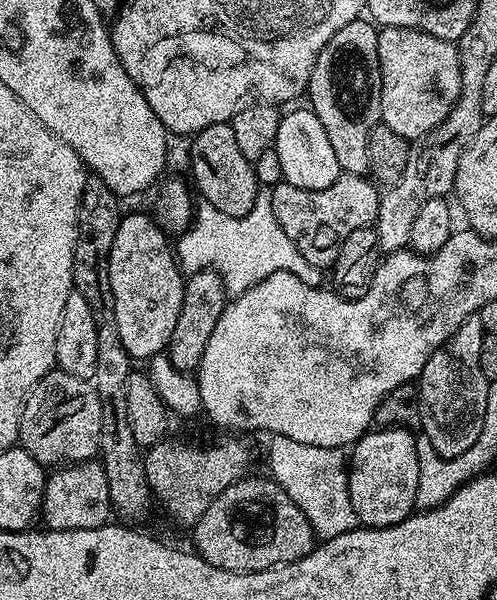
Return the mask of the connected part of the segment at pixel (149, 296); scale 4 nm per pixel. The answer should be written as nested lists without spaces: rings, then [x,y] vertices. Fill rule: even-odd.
[[[126,212],[119,223],[119,231],[115,231],[115,243],[111,243],[109,256],[115,323],[119,326],[119,339],[123,339],[123,347],[127,347],[130,358],[133,359],[156,357],[168,350],[171,331],[175,331],[175,322],[179,320],[179,307],[183,307],[185,277],[177,263],[174,246],[168,241],[170,238],[166,230],[154,218],[153,221],[145,213]]]

